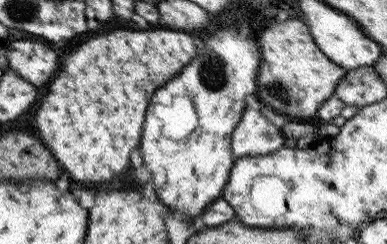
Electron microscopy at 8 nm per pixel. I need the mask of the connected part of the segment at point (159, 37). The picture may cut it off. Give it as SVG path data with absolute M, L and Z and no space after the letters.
M164 25L162 29L148 31L114 29L82 41L74 51L62 57L58 73L50 79L46 93L38 99L34 116L38 137L74 181L110 183L128 169L128 155L138 145L150 93L174 77L195 53L196 48L184 31Z

